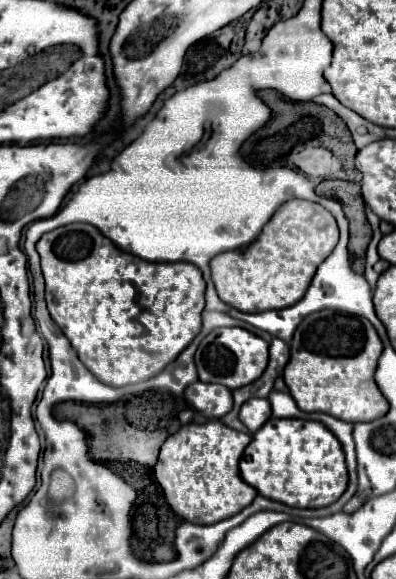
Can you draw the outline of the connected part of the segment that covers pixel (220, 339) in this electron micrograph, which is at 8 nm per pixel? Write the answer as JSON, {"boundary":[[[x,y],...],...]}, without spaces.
{"boundary":[[[217,328],[215,334],[211,332],[201,340],[195,352],[199,380],[223,384],[229,390],[247,386],[249,382],[257,380],[267,368],[267,358],[269,358],[269,344],[245,328]]]}

